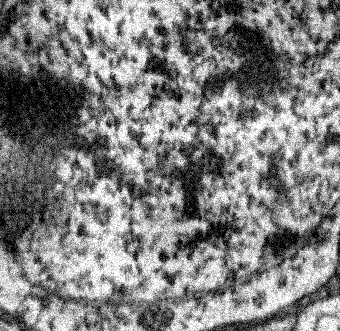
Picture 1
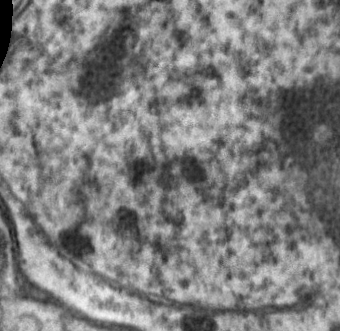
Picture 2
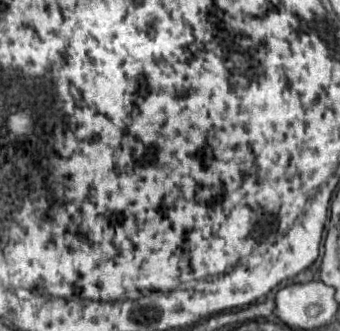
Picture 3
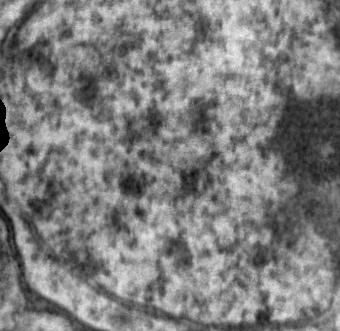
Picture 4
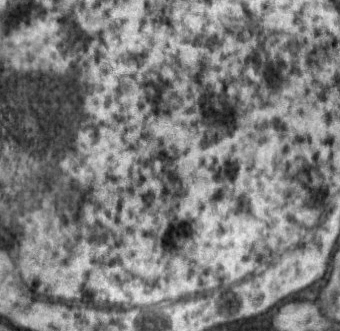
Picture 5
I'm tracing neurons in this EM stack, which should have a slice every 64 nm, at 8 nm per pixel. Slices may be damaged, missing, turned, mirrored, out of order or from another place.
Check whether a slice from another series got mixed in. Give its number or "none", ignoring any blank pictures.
none

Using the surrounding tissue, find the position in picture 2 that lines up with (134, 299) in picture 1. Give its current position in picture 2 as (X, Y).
(220, 305)

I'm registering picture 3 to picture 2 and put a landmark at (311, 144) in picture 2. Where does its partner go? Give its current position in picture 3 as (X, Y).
(28, 135)

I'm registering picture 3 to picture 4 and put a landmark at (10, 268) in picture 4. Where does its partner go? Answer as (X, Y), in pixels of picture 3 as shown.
(329, 241)

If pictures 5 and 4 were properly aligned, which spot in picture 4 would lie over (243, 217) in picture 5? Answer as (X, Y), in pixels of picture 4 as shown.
(111, 231)

